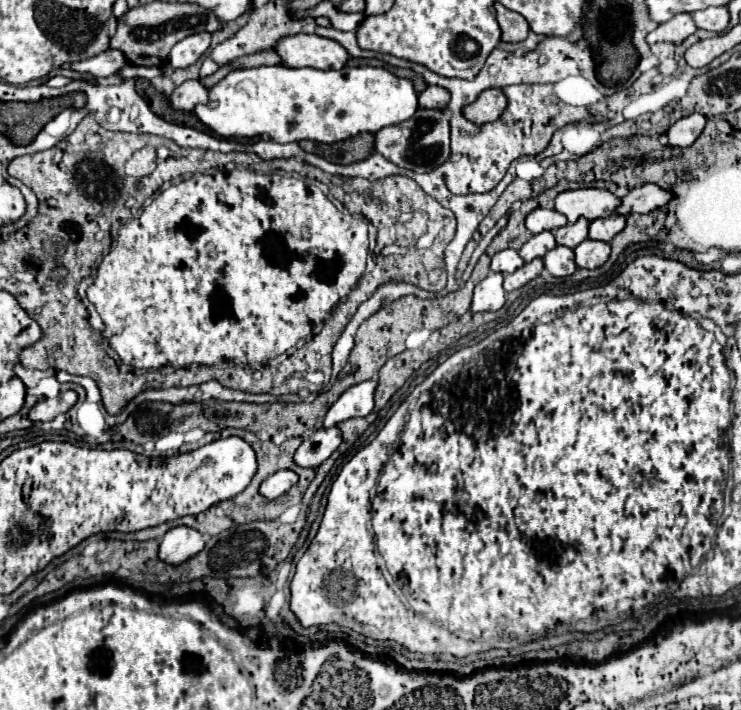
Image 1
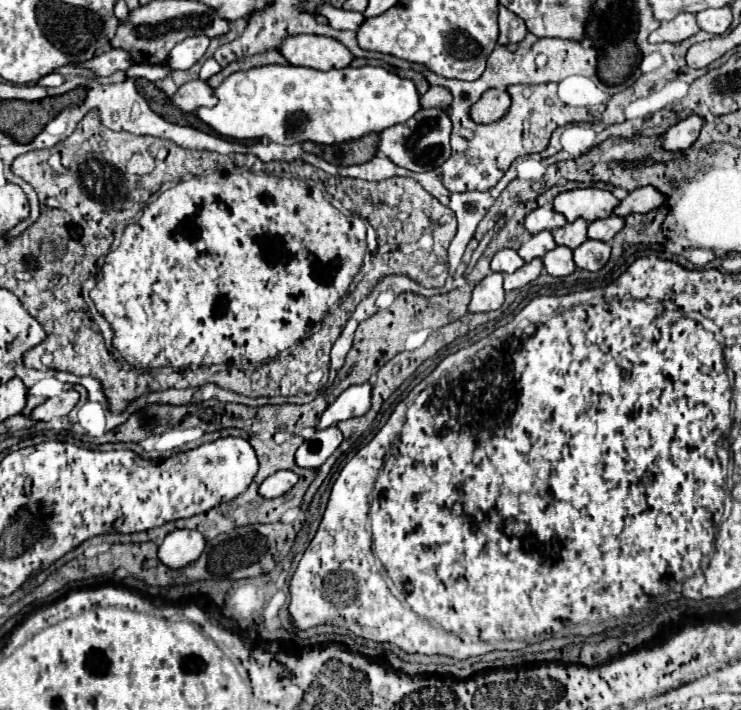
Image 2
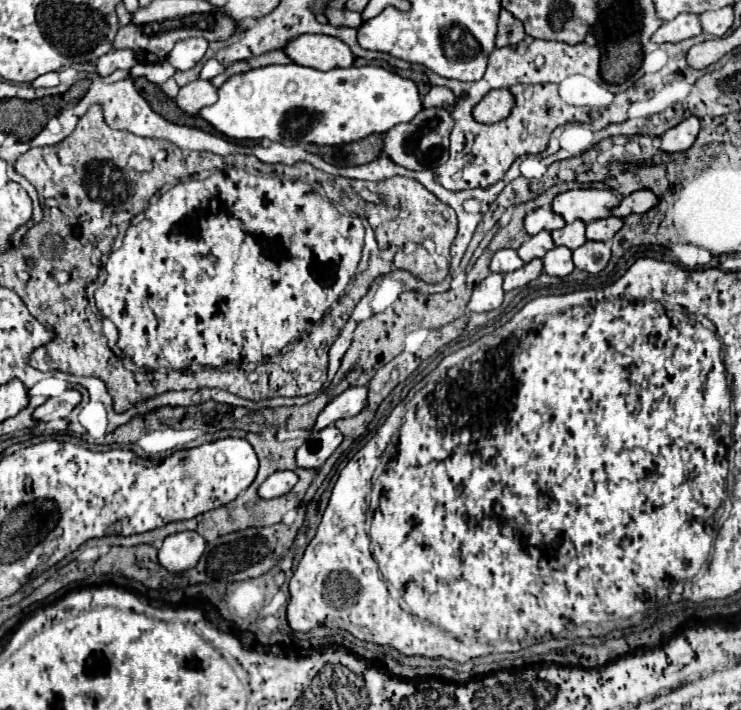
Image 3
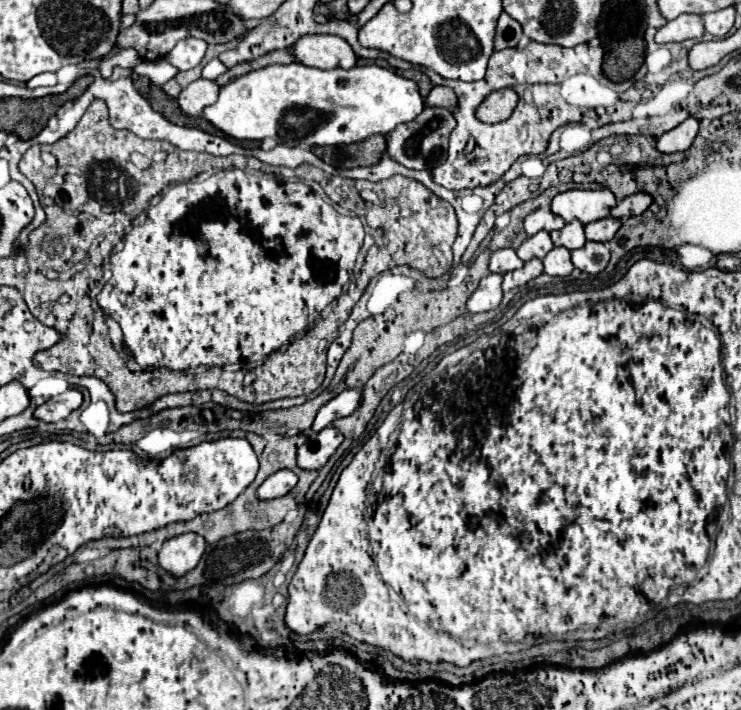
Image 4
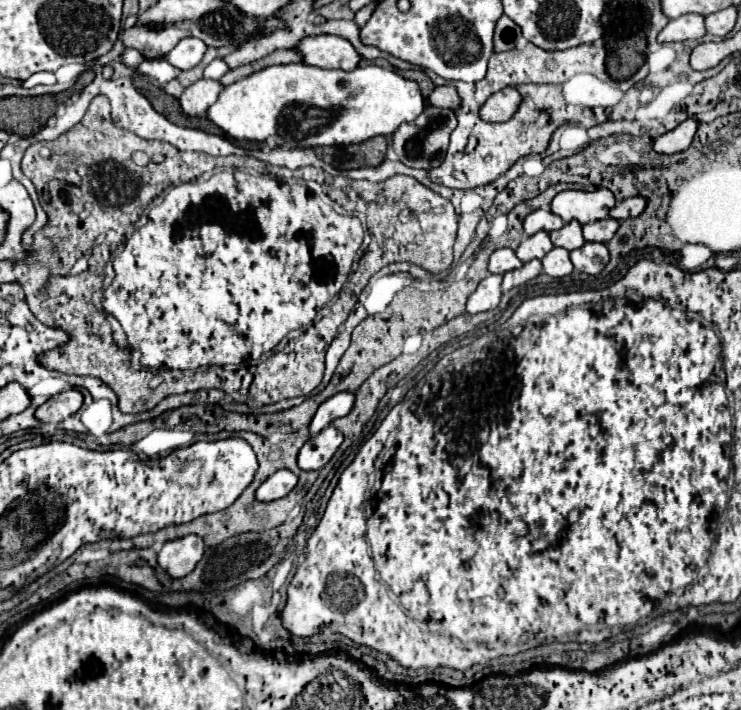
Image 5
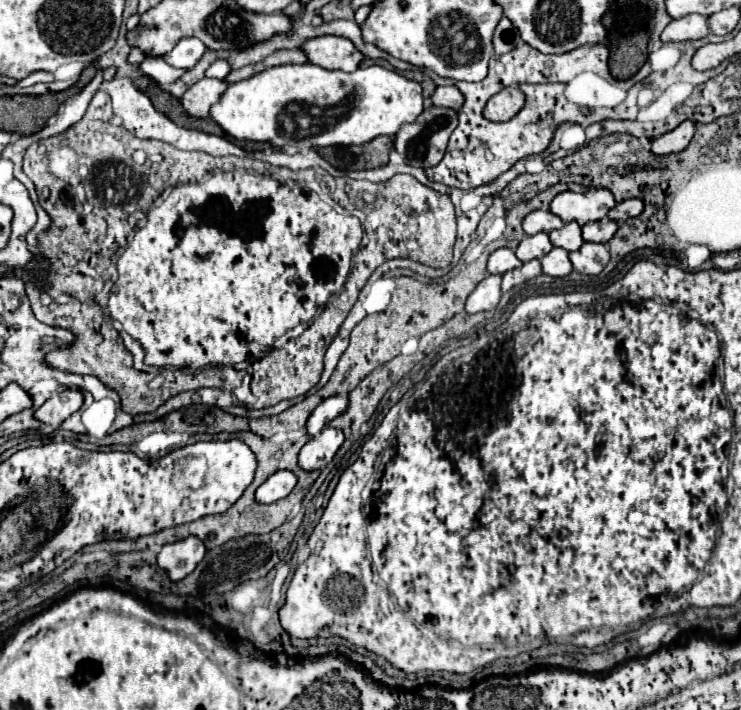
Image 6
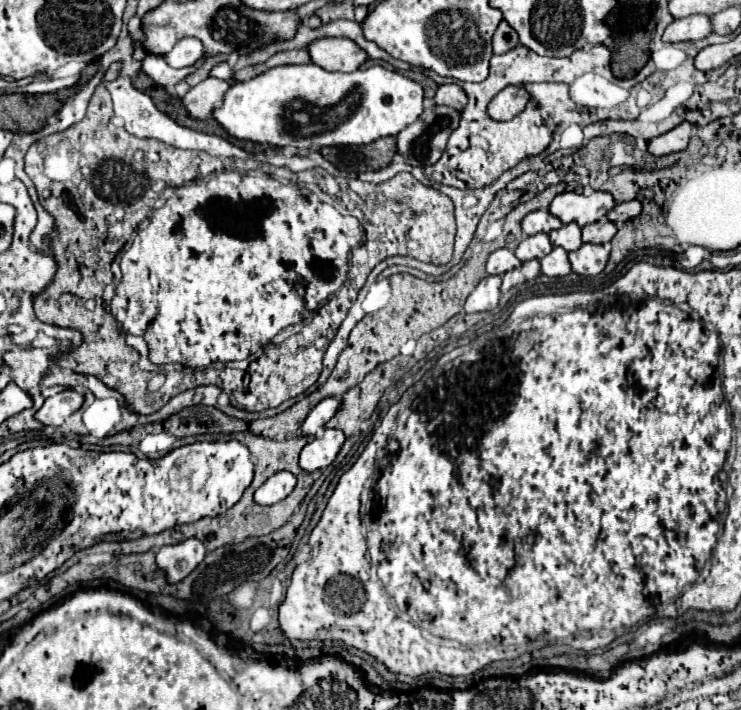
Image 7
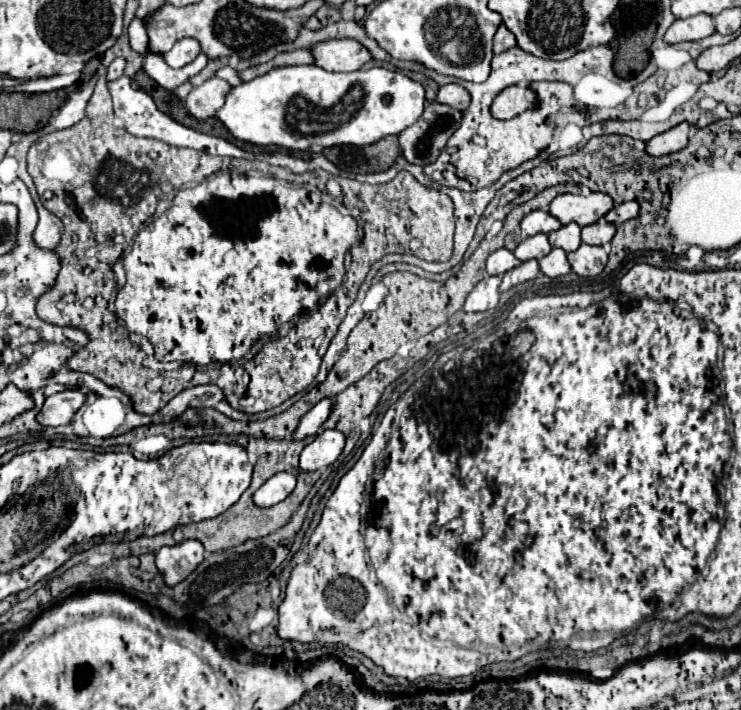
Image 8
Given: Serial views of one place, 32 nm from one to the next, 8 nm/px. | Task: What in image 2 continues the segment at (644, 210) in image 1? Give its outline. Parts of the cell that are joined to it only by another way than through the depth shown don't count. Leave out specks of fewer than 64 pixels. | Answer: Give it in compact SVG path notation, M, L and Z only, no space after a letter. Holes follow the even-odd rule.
M644 186L644 188L630 192L620 202L620 206L614 210L614 214L622 216L622 218L626 218L628 214L634 214L634 212L646 214L646 212L650 212L650 210L662 206L662 204L664 204L664 196L658 190L654 190L652 186Z

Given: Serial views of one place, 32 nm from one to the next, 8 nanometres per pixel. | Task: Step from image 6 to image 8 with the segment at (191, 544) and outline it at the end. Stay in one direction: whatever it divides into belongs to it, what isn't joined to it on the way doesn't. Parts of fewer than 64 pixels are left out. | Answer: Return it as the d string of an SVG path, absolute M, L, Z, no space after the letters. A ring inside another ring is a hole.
M186 540L176 546L164 546L156 552L156 566L166 586L182 582L204 560L204 546L198 540Z

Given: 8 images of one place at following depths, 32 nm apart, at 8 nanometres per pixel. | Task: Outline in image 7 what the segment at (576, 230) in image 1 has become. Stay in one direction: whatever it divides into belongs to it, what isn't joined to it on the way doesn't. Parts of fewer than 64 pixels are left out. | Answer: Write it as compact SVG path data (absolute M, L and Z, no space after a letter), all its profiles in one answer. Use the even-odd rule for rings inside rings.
M570 222L570 224L564 224L560 230L554 230L548 234L550 236L550 242L554 246L560 246L564 248L566 252L572 252L572 250L578 250L582 246L582 240L580 240L580 226L576 222Z

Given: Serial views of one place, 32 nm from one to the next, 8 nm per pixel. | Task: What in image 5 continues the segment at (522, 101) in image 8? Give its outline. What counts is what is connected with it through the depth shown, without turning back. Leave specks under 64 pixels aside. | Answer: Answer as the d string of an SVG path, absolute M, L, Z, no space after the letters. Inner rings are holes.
M508 86L486 100L480 116L486 122L506 122L514 116L516 108L520 108L520 92L516 92L514 86Z

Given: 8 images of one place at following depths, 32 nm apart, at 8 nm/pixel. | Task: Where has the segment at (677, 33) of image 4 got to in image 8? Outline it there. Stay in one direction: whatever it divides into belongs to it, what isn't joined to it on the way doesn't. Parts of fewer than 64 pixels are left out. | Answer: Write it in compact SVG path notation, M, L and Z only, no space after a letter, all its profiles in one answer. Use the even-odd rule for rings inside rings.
M696 14L696 16L690 16L690 18L684 18L684 20L676 20L664 40L668 44L676 44L676 42L688 42L688 40L702 40L710 34L716 32L716 26L714 26L714 18L708 16L708 14Z

